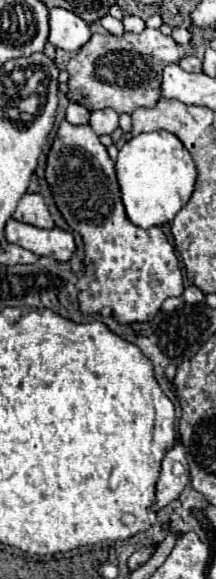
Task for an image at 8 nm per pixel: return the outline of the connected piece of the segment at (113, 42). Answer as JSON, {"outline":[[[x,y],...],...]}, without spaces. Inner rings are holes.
{"outline":[[[145,28],[141,34],[125,32],[121,38],[111,34],[93,34],[67,64],[69,100],[85,106],[87,110],[113,108],[117,114],[133,114],[133,110],[141,106],[153,108],[161,98],[163,68],[167,64],[179,64],[183,56],[183,46],[155,28]]]}

